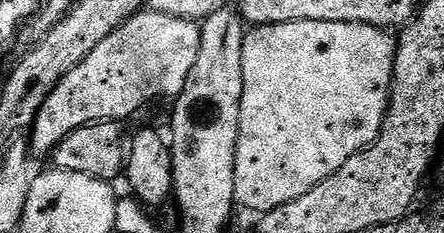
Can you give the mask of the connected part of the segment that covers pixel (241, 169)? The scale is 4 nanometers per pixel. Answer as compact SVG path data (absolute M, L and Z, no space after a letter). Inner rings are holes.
M290 21L289 23L281 23L280 25L261 25L252 28L245 39L245 51L243 52L243 74L245 75L245 91L241 99L241 127L239 128L239 142L237 143L237 155L235 156L235 199L240 206L243 205L247 209L252 209L255 215L262 215L273 211L273 207L281 207L281 203L293 203L293 199L301 199L301 195L305 195L305 191L313 191L313 187L317 187L317 183L321 183L325 179L329 179L329 175L333 175L333 171L337 171L337 167L345 167L345 159L349 159L353 155L357 155L367 146L372 145L379 137L379 132L383 126L383 120L387 114L387 104L391 98L391 80L393 79L393 67L395 66L395 43L396 38L390 32L377 29L373 25L365 23L329 23L328 21Z

